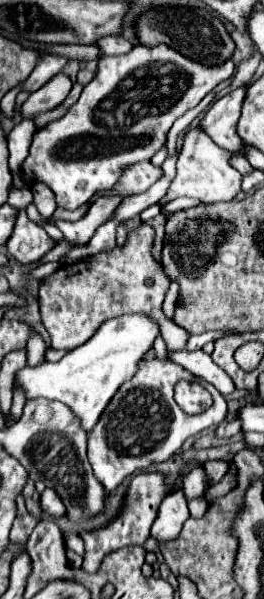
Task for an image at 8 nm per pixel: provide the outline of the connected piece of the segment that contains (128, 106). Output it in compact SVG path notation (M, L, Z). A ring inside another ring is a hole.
M135 45L133 51L119 57L101 57L95 79L85 85L79 101L67 111L59 121L49 123L33 135L33 145L29 157L23 161L21 169L29 177L31 183L43 181L57 195L57 205L69 211L85 205L97 191L111 189L119 177L121 169L145 159L151 159L157 149L163 147L167 131L171 125L189 109L193 109L211 89L215 89L221 81L229 79L235 71L233 61L227 61L217 67L205 67L201 63L193 63L185 59L181 53L171 47L157 45L145 47Z

